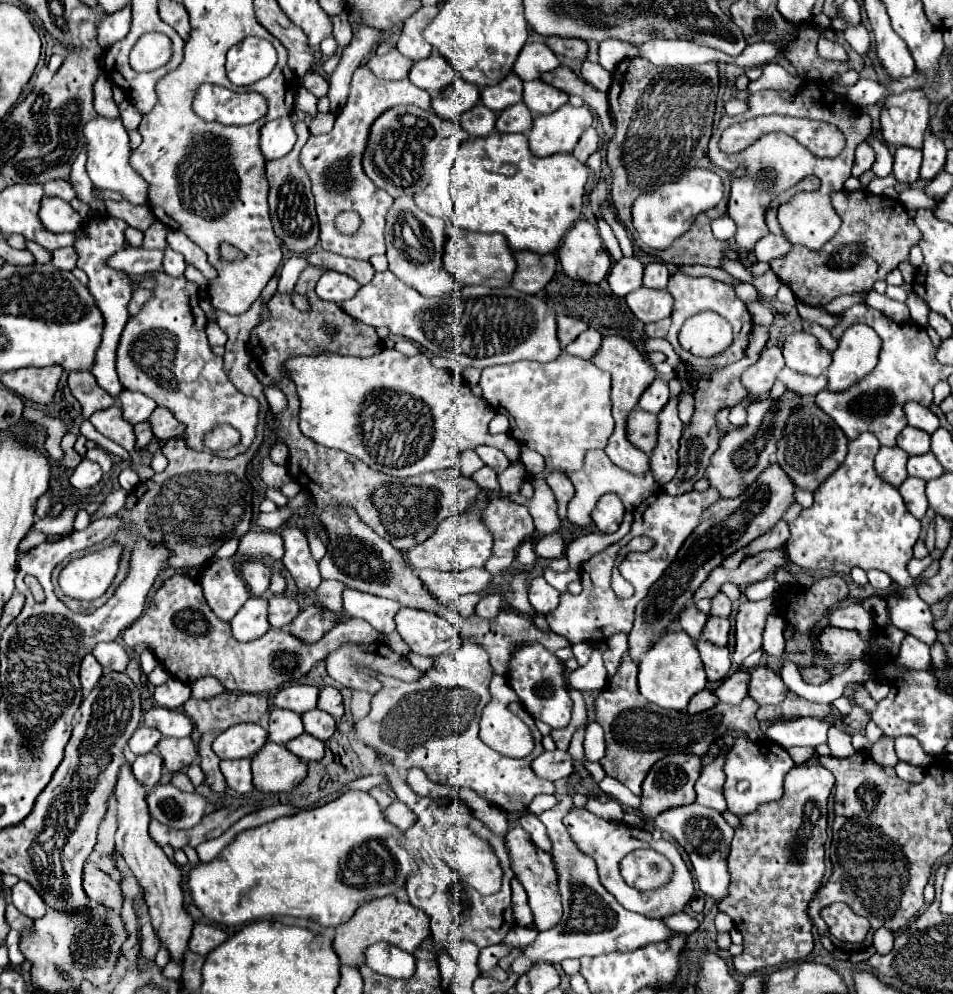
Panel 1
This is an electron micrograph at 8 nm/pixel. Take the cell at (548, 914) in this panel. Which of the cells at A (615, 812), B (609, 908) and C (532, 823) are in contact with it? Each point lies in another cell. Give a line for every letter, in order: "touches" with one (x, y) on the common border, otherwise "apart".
A: apart
B: touches (559, 893)
C: touches (532, 839)

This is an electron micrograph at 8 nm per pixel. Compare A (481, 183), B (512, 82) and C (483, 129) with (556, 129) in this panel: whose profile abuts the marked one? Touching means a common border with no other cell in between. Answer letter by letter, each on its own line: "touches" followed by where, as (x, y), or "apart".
A: touches (543, 156)
B: apart
C: apart

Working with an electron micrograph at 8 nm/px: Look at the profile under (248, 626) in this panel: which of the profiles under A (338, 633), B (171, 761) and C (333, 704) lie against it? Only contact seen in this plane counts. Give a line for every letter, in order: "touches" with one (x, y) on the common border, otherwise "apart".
A: touches (245, 641)
B: apart
C: apart

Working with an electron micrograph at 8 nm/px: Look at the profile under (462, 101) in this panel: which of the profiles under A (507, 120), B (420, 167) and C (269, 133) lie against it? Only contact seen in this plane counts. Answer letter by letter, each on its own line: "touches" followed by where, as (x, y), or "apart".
A: apart
B: touches (443, 118)
C: apart

